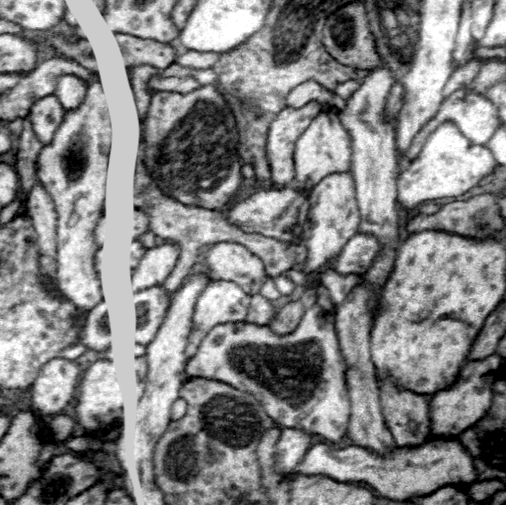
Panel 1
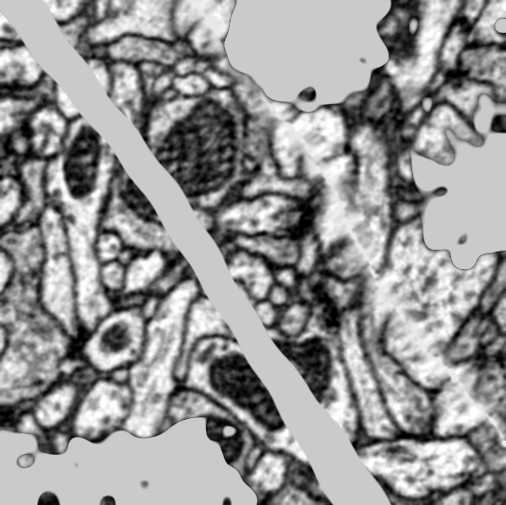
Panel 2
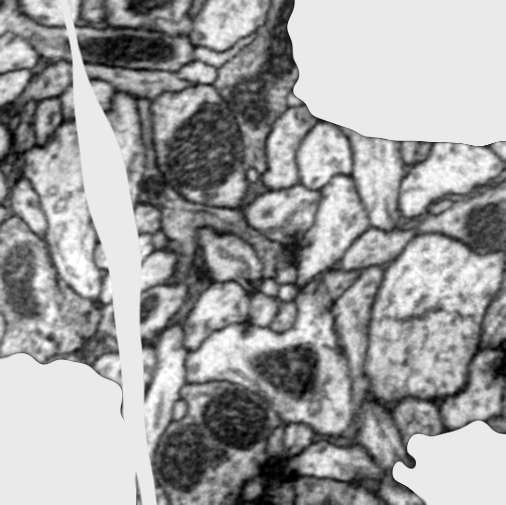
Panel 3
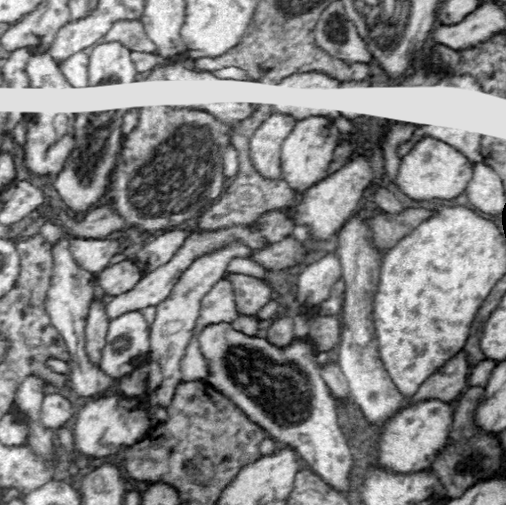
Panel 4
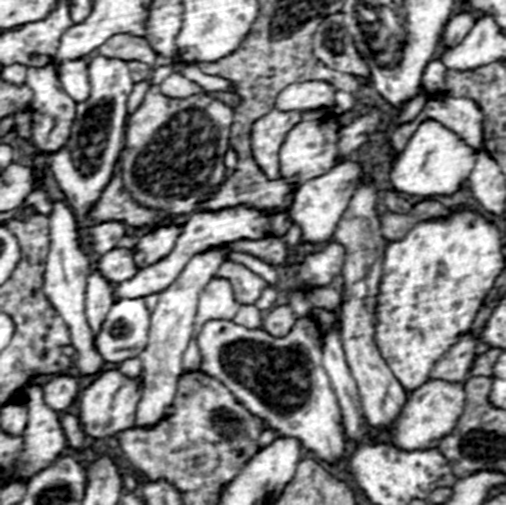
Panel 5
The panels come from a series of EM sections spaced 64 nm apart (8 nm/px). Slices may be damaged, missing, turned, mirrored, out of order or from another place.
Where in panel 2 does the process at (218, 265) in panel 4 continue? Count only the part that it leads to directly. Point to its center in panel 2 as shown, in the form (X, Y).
(152, 379)

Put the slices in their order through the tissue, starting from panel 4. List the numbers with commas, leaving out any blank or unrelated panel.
4, 5, 2, 1, 3

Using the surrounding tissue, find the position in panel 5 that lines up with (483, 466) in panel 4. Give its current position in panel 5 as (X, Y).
(485, 447)

